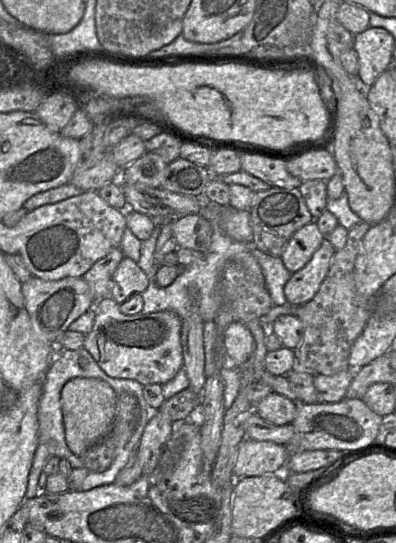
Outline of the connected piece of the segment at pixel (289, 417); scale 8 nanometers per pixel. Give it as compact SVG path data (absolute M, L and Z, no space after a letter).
M271 392L254 406L255 412L265 421L275 425L291 424L297 412L297 403Z

